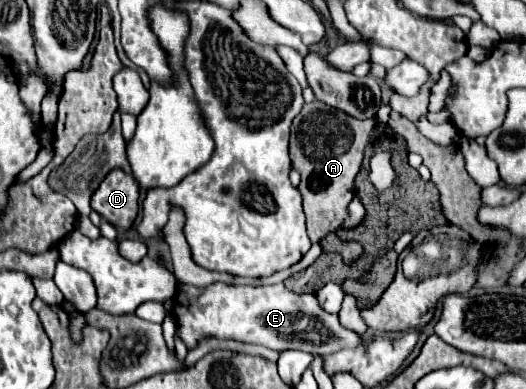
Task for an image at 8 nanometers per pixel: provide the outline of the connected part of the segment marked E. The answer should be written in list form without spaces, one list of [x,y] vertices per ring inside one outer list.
[[[180,285],[180,291],[174,297],[174,315],[180,327],[180,337],[188,349],[196,347],[196,343],[204,337],[218,337],[260,343],[278,353],[286,349],[300,349],[326,357],[342,349],[354,349],[364,341],[364,335],[346,329],[336,313],[326,313],[314,293],[292,293],[284,285]]]

